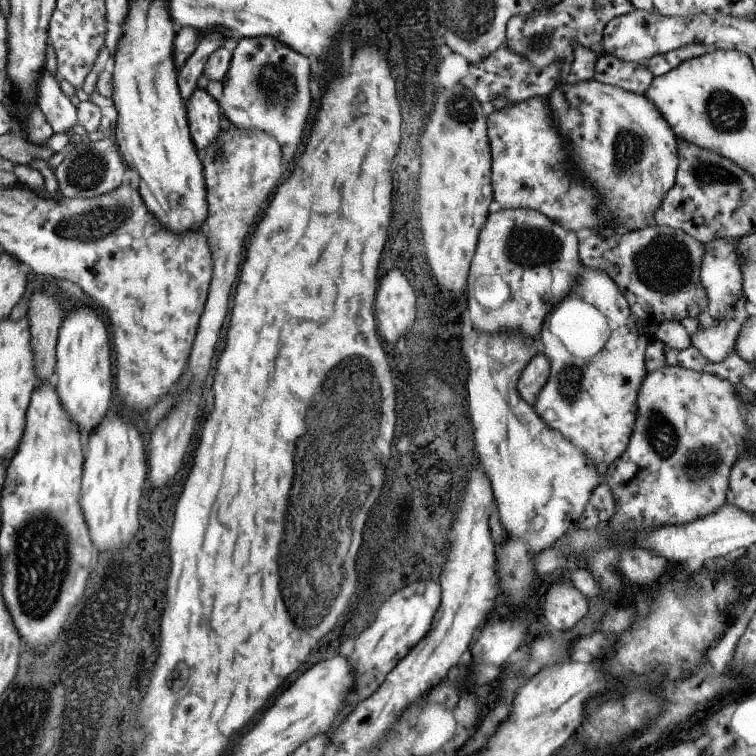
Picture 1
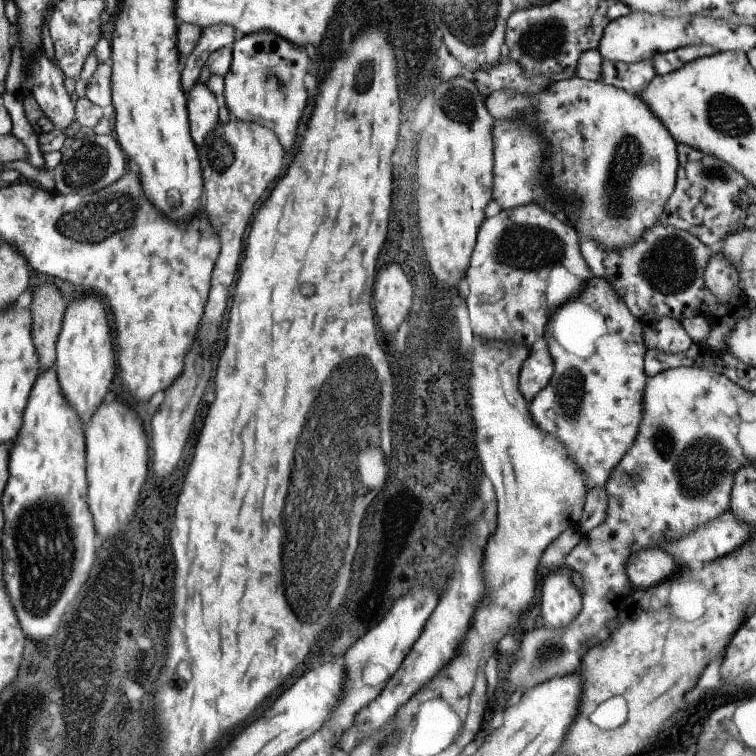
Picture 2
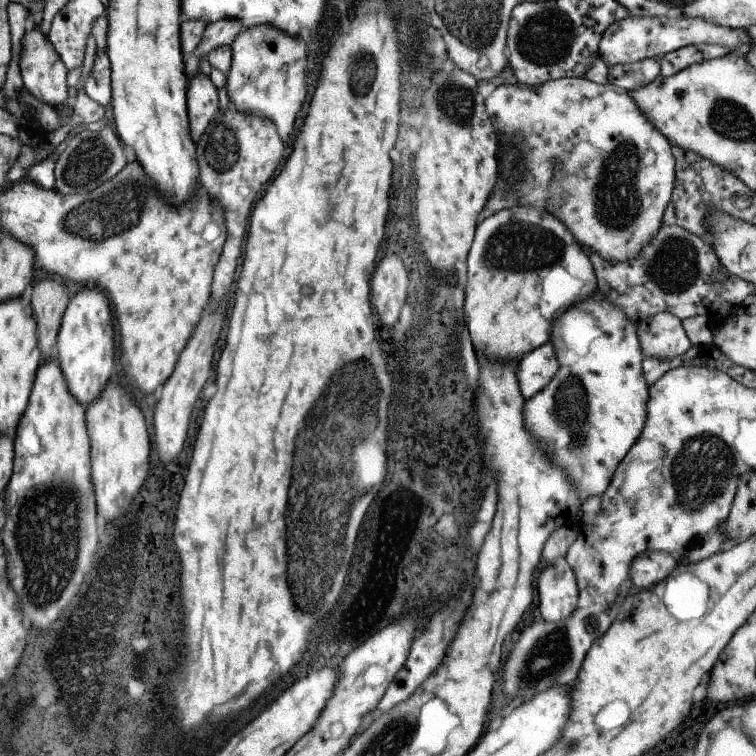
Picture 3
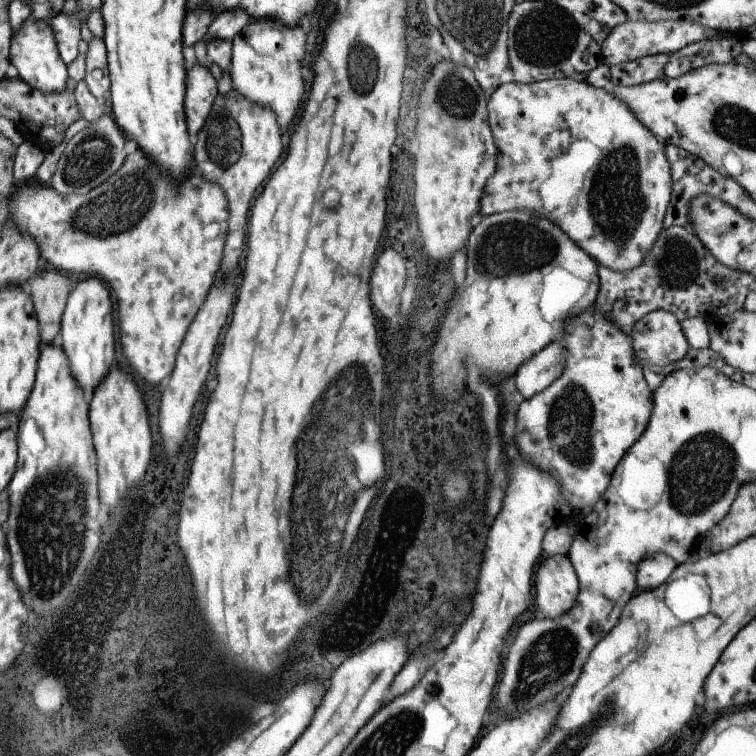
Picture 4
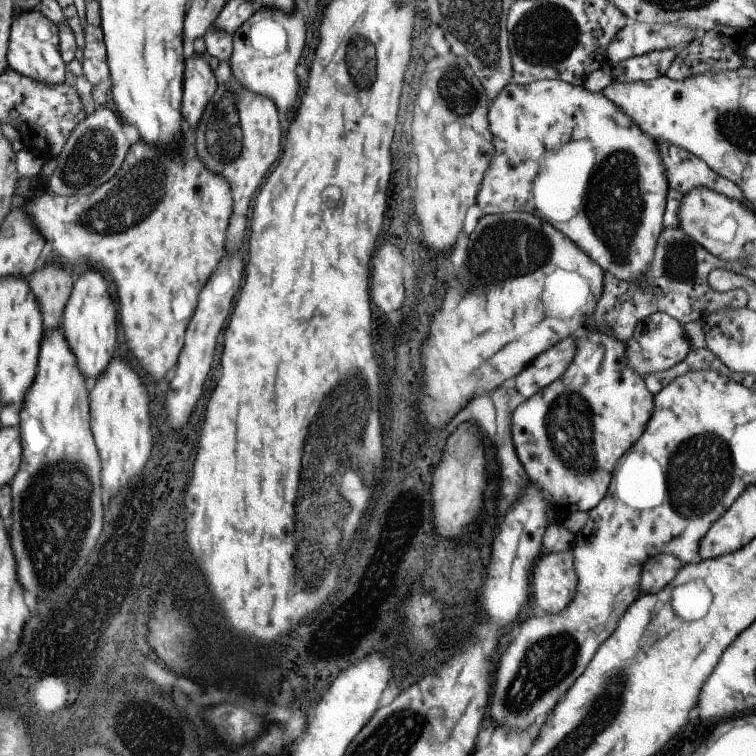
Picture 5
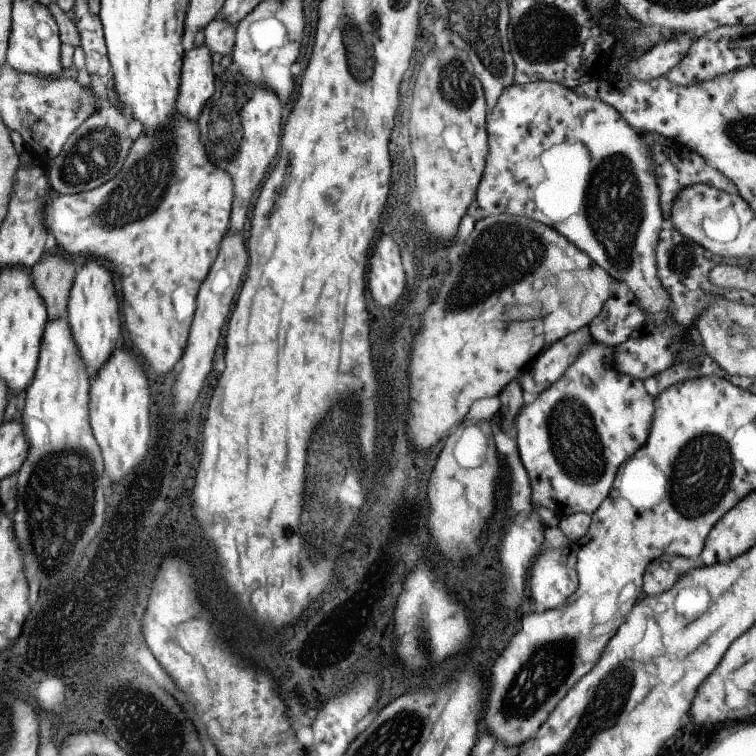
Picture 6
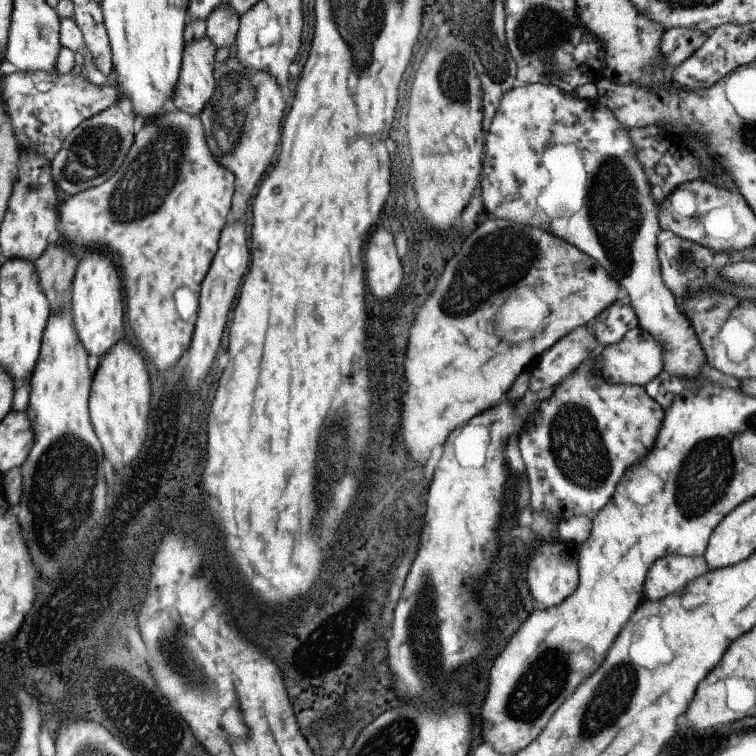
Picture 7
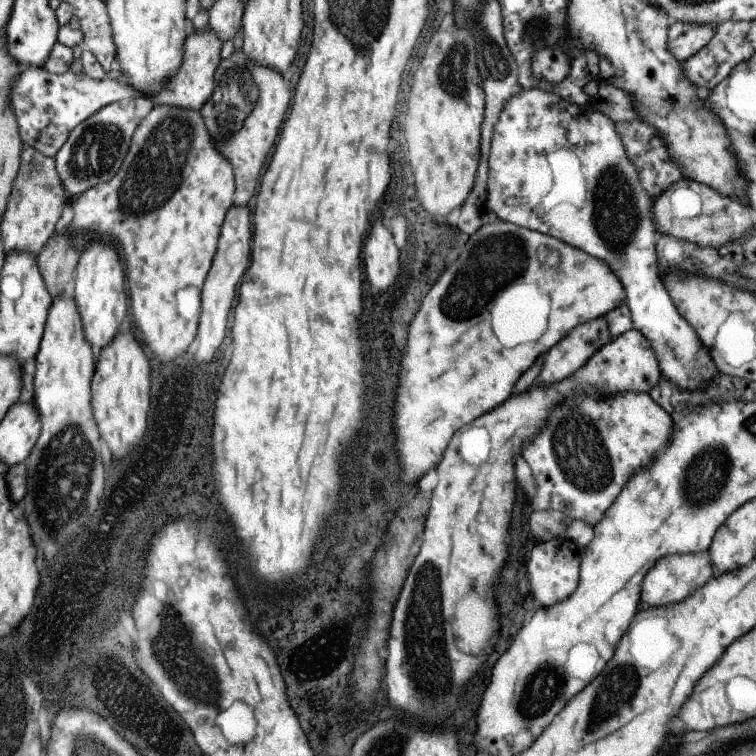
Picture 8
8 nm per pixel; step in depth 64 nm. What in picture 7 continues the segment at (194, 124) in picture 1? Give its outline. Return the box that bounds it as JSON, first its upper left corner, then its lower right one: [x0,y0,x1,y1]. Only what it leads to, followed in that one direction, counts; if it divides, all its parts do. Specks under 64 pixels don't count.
[169,36,215,116]

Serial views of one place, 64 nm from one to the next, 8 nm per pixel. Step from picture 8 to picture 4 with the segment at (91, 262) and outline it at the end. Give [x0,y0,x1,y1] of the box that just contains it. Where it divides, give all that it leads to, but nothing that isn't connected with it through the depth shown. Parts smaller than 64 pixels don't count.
[59,276,115,400]

